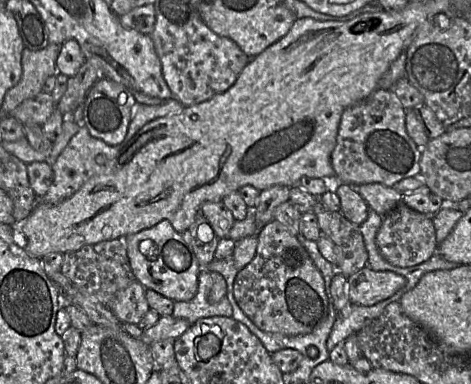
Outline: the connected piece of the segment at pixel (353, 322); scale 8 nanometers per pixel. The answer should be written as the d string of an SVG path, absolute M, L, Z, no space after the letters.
M404 288L372 306L348 305L334 322L327 339L327 350L331 351L338 344L344 343L349 336L356 334L369 321L379 317L388 304L399 302L403 293Z

